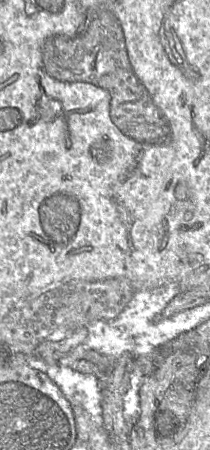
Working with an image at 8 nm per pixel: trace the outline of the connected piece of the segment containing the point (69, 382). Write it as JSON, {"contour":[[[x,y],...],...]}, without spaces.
{"contour":[[[26,354],[26,364],[45,373],[60,389],[70,406],[82,406],[92,417],[102,416],[101,382],[91,374],[81,374],[68,367],[50,366]]]}

